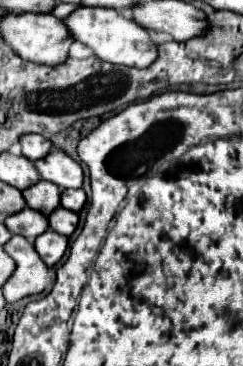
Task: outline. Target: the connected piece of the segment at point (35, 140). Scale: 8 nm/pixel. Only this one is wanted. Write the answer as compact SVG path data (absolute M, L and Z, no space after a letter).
M26 135L26 137L22 137L20 145L22 145L22 153L30 161L38 161L38 159L46 157L54 149L52 141L46 139L44 135Z

